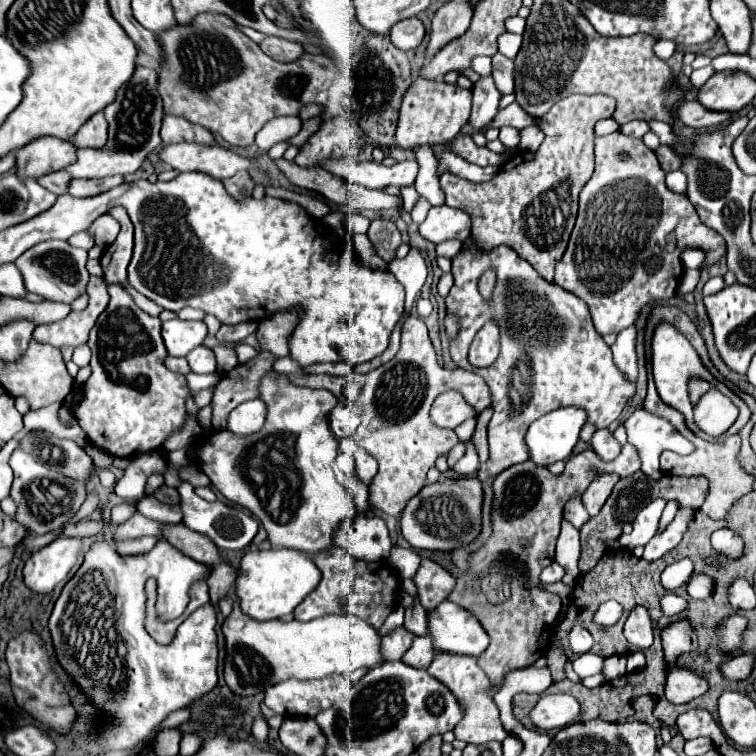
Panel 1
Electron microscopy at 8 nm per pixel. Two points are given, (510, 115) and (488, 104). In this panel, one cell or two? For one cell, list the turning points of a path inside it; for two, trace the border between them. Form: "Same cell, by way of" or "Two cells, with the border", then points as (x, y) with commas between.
Two cells, with the border (489, 126), (489, 123), (491, 123), (491, 121), (495, 118), (495, 115), (498, 113), (498, 110), (500, 109)

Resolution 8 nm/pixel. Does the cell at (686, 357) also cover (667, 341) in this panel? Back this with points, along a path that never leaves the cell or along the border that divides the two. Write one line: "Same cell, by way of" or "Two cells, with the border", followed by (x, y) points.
Same cell, by way of (677, 351)

